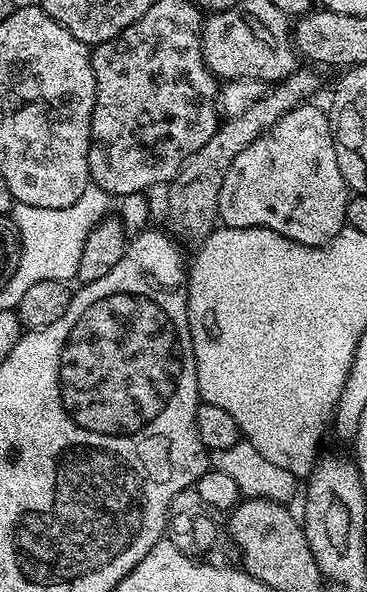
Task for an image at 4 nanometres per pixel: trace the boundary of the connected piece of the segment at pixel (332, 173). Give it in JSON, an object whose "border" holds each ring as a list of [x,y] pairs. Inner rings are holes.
{"border":[[[304,102],[298,108],[294,108],[289,114],[282,116],[273,127],[261,133],[252,144],[245,146],[245,150],[241,150],[241,154],[237,154],[237,158],[233,158],[233,162],[225,174],[225,182],[221,182],[221,190],[219,191],[219,220],[229,228],[268,228],[298,244],[304,244],[310,248],[322,248],[336,239],[340,235],[339,231],[345,228],[347,224],[348,201],[349,189],[345,178],[341,174],[341,166],[337,162],[335,133],[331,131],[331,121],[328,113],[324,109],[322,112],[321,109],[314,108],[311,102]]]}

